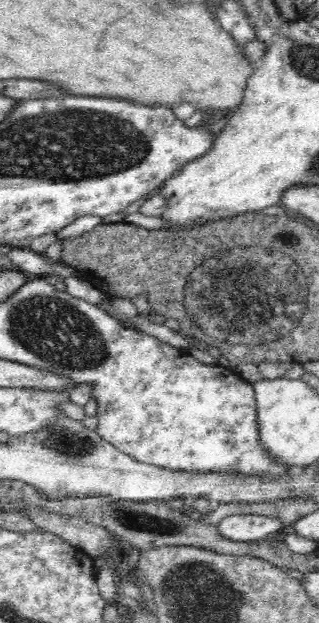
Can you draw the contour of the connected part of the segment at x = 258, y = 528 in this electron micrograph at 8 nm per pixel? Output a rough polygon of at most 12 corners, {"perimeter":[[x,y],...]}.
{"perimeter":[[230,515],[218,533],[258,542],[284,529],[272,515]]}

